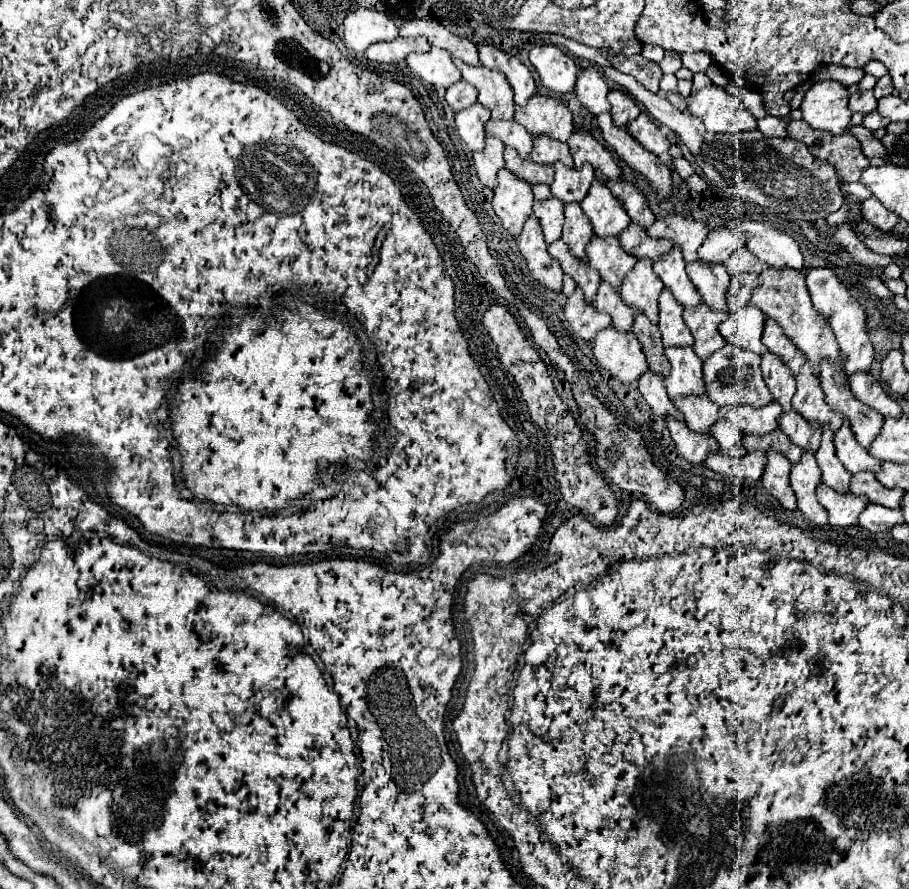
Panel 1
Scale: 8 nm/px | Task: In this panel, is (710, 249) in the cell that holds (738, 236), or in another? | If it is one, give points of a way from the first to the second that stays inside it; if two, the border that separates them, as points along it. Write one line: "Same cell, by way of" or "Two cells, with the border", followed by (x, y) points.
Same cell, by way of (724, 242)

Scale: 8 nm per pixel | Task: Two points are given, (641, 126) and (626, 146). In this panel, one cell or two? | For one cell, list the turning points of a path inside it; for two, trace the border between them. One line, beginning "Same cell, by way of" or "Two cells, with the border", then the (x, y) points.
Two cells, with the border (625, 127), (628, 133), (637, 142), (641, 143), (641, 146), (644, 146), (648, 151), (652, 151), (653, 154), (666, 159)

